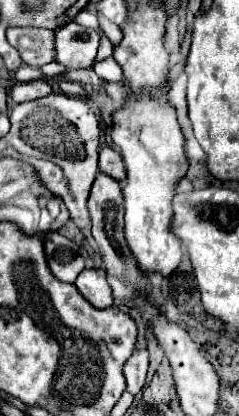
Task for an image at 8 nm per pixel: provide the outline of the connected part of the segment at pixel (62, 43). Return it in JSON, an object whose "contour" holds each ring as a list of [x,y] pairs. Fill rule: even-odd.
{"contour":[[[73,21],[55,31],[55,61],[69,69],[91,69],[97,47],[99,35]]]}

